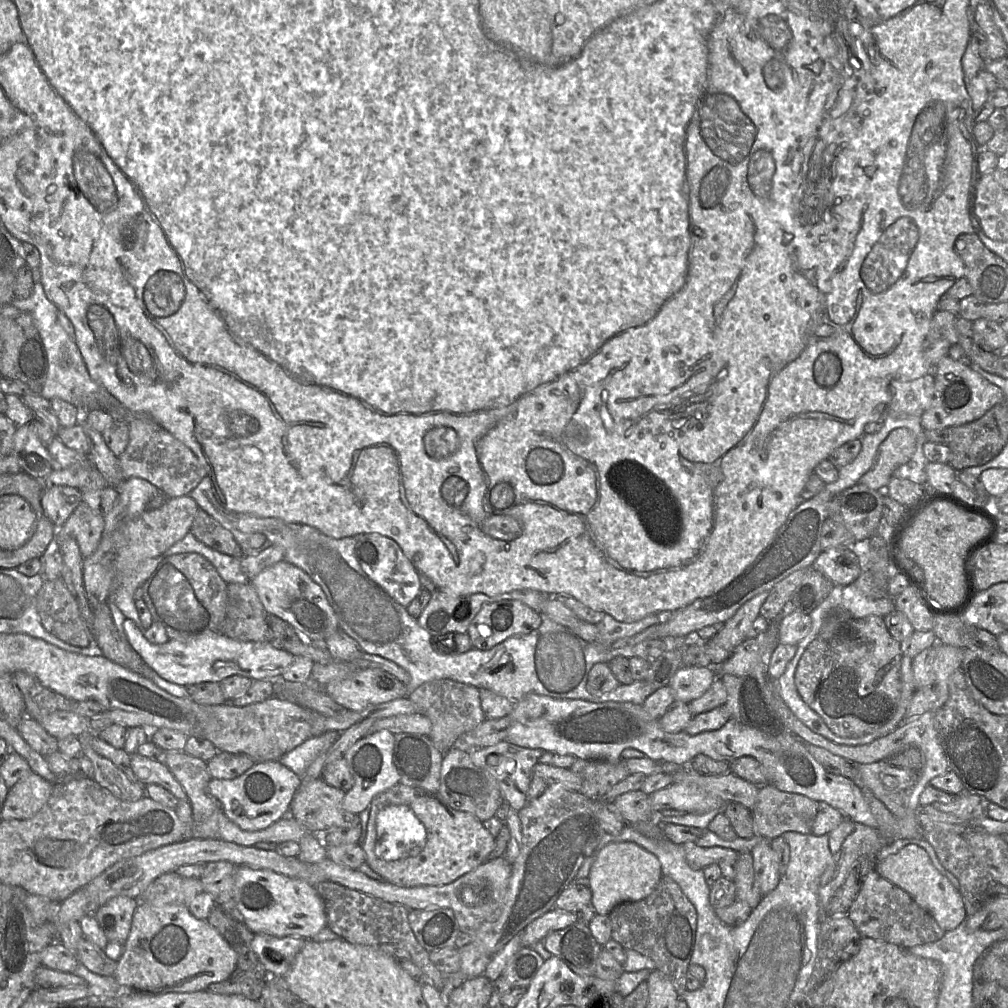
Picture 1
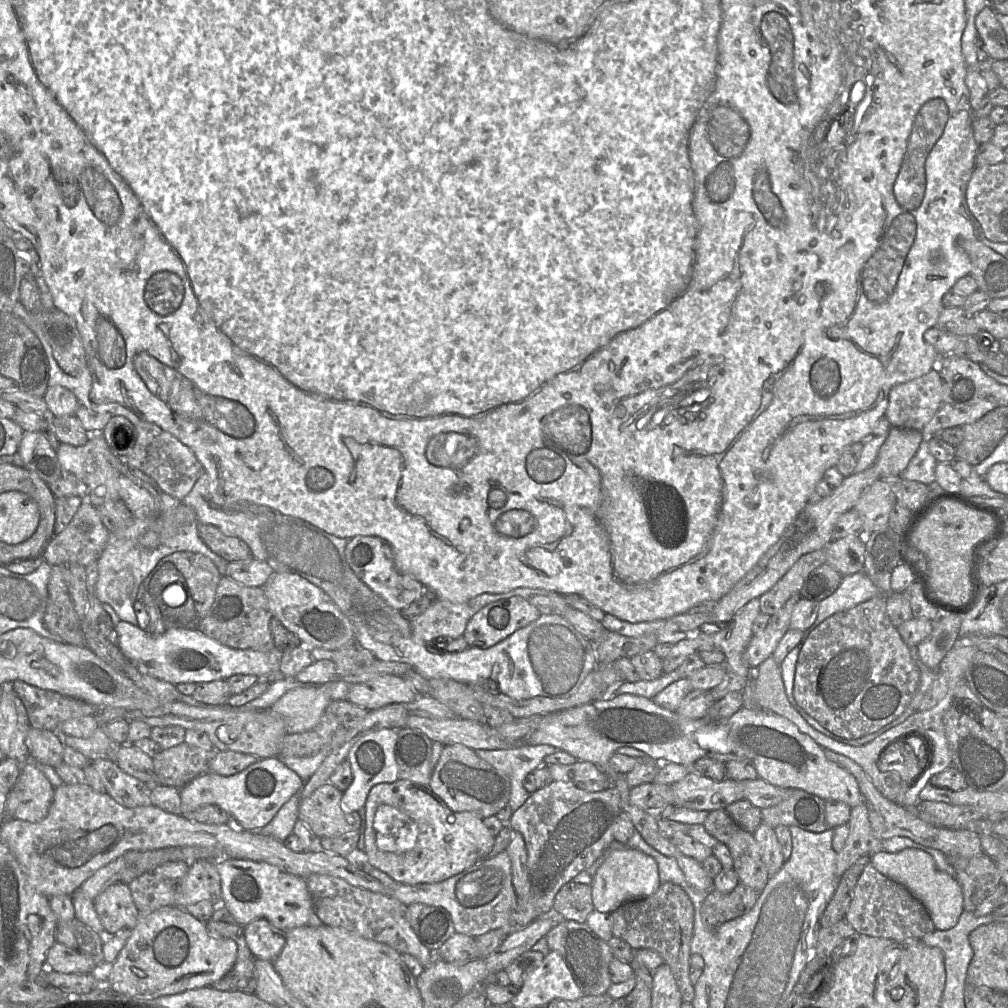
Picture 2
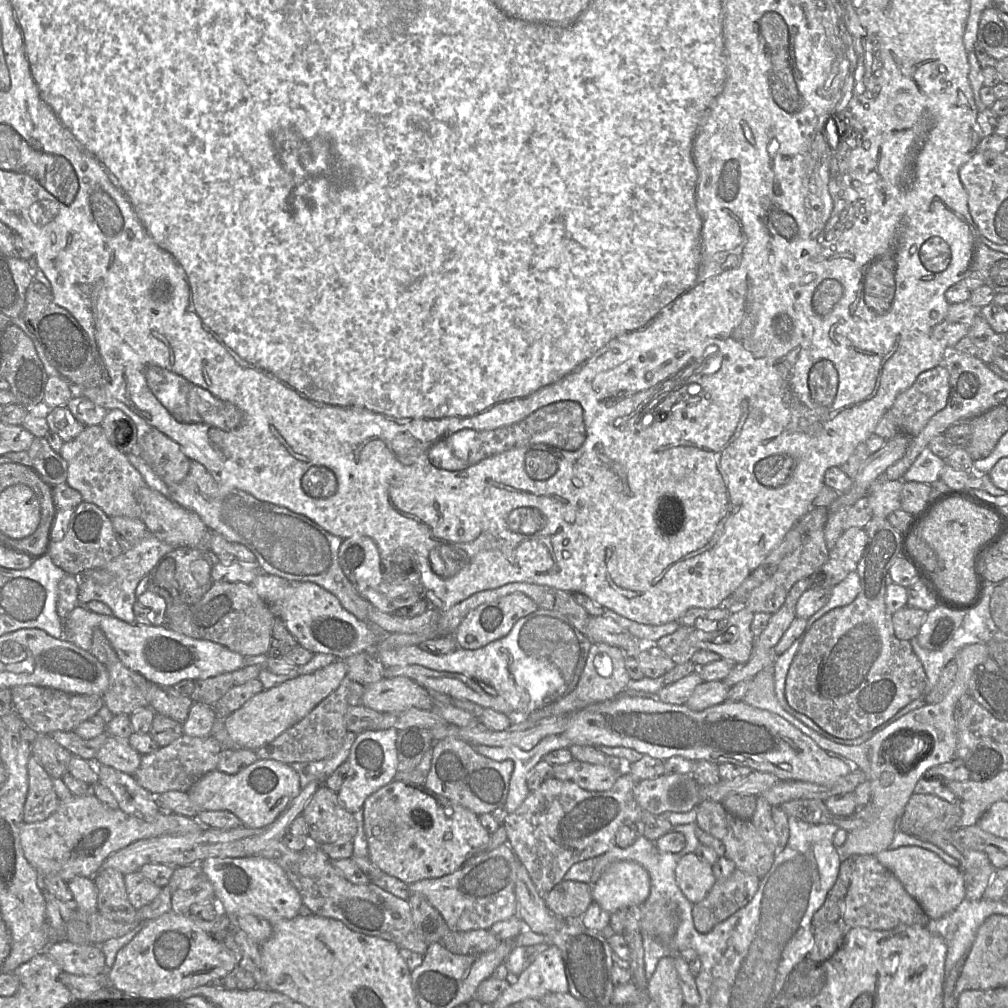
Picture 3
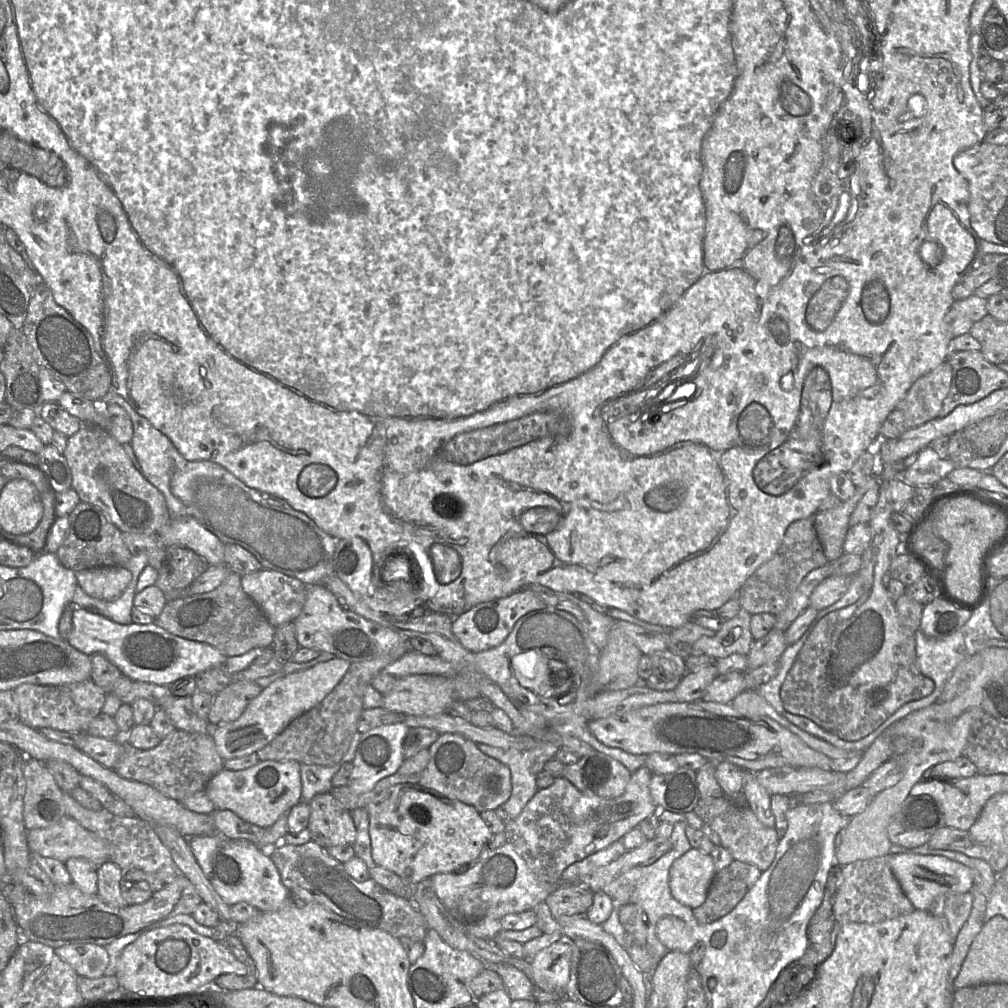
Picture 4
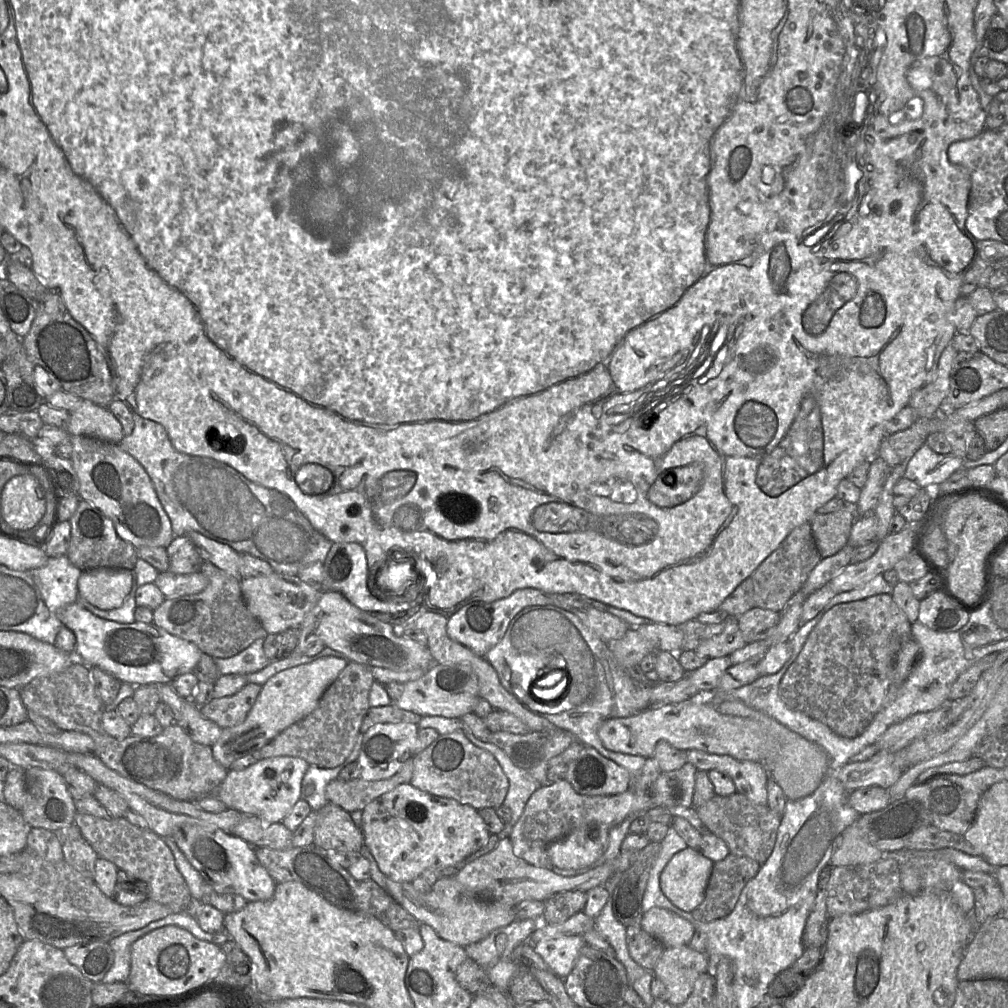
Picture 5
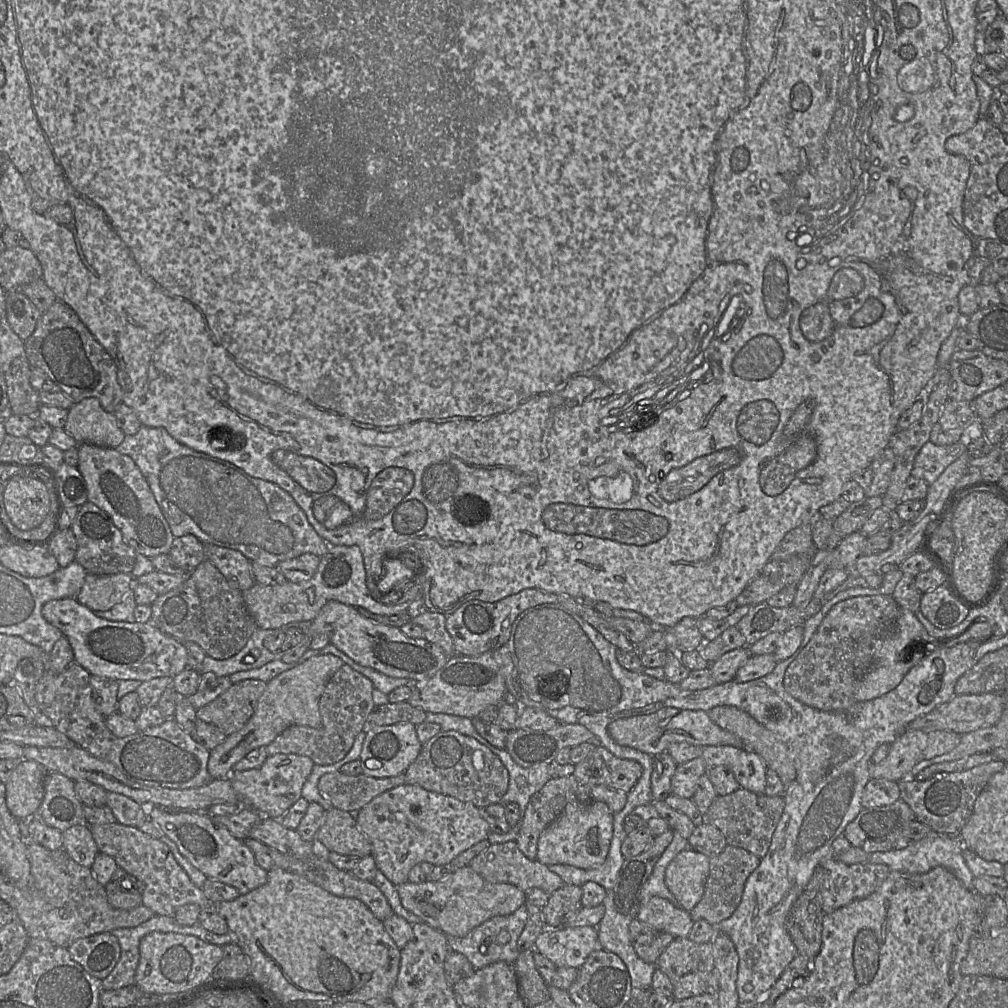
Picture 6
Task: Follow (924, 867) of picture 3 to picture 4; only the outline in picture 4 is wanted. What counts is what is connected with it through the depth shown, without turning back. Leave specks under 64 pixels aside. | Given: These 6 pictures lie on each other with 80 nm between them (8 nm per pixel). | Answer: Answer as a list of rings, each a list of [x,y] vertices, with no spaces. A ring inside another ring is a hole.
[[[888,854],[890,868],[904,894],[920,911],[932,912],[941,896],[969,892],[974,886],[972,871],[965,865],[936,855]]]

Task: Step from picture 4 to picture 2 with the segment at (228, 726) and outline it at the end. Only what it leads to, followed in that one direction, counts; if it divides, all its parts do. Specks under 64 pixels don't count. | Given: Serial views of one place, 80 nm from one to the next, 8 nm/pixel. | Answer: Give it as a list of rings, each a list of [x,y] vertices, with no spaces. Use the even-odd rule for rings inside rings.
[[[331,684],[298,687],[287,691],[270,709],[284,721],[287,734],[314,728],[331,702]]]

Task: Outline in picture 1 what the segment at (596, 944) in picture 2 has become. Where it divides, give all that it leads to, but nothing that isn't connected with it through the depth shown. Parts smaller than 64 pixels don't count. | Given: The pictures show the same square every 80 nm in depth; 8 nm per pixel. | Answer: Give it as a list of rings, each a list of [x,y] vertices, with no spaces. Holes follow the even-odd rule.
[[[577,921],[550,933],[542,942],[552,955],[563,960],[574,973],[594,976],[603,947],[596,941],[587,924]]]

